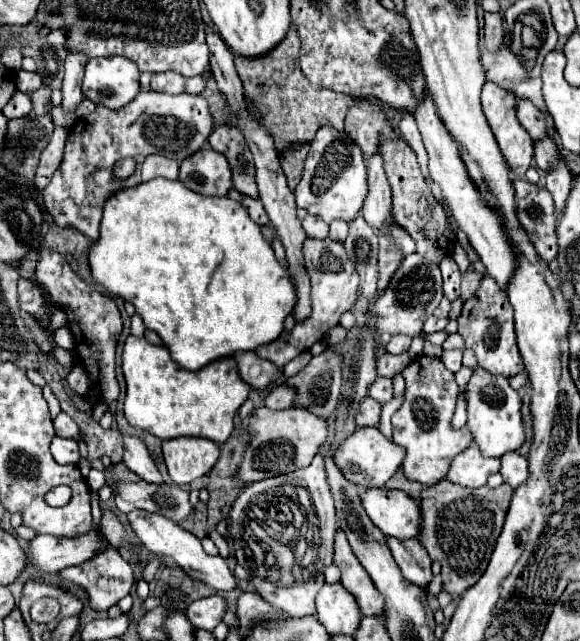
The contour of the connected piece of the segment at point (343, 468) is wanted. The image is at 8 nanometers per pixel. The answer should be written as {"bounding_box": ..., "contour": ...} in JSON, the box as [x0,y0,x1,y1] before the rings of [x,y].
{"bounding_box":[333,427,405,489],"contour":[[[357,427],[353,433],[349,433],[337,445],[337,449],[333,453],[335,465],[345,475],[345,479],[355,483],[361,489],[383,487],[395,475],[395,471],[401,467],[403,457],[405,457],[403,447],[397,447],[395,443],[391,443],[391,439],[387,439],[377,427]]]}

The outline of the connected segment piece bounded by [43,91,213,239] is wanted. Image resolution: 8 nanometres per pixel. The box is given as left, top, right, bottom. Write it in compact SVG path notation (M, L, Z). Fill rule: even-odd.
M141 91L133 103L121 107L121 111L109 111L107 107L97 107L91 115L79 119L67 137L65 155L51 177L49 185L43 189L45 209L53 215L57 225L77 227L91 239L97 239L101 221L101 203L113 191L123 187L133 187L139 181L139 169L147 155L157 153L173 159L185 159L199 151L213 129L213 117L201 95L165 95L155 91ZM131 157L137 163L135 173L129 179L117 179L113 167L119 159Z

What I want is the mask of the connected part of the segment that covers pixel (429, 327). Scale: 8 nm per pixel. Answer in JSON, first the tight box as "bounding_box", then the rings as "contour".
{"bounding_box":[423,317,449,333],"contour":[[[429,317],[427,321],[425,321],[425,325],[423,325],[423,333],[433,333],[433,331],[443,331],[445,327],[447,327],[447,323],[449,323],[449,319],[445,317],[445,319],[437,319],[437,317]]]}

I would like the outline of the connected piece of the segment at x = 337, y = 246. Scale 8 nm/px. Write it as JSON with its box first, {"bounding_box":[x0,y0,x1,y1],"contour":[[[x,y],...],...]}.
{"bounding_box":[255,239,359,367],"contour":[[[305,239],[303,241],[303,261],[305,271],[311,281],[311,315],[295,325],[291,333],[281,333],[277,341],[271,341],[267,345],[261,345],[255,349],[255,353],[261,359],[271,361],[277,367],[285,367],[291,359],[297,355],[309,351],[317,341],[321,341],[331,327],[339,323],[339,317],[345,311],[353,309],[357,291],[359,291],[359,279],[357,271],[353,271],[353,263],[345,259],[345,249],[341,243],[331,239]]]}

